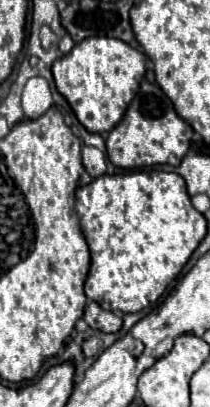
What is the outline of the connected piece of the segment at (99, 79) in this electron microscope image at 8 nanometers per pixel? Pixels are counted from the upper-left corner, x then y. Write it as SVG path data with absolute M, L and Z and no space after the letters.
M85 38L53 64L53 80L59 94L69 102L77 120L89 132L109 132L123 118L129 102L145 76L145 54L117 38Z

